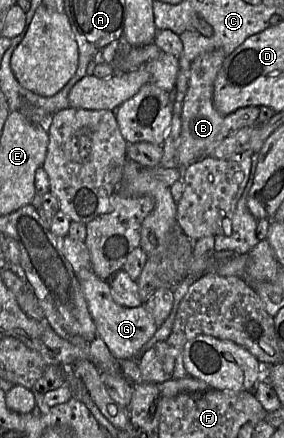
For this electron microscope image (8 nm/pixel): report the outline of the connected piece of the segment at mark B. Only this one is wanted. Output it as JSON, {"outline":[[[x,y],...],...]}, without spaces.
{"outline":[[[218,49],[199,55],[191,63],[188,89],[182,105],[180,143],[177,154],[177,166],[181,170],[200,158],[210,155],[230,134],[245,127],[254,127],[258,122],[259,107],[239,108],[225,116],[214,107],[214,82],[226,57],[228,56]]]}

